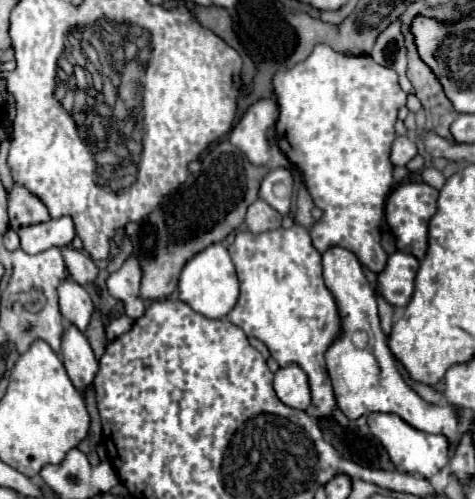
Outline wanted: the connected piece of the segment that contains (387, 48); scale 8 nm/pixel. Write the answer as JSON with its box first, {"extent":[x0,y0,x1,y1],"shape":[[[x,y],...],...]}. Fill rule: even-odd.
{"extent":[369,20,413,94],"shape":[[[401,20],[389,24],[379,36],[377,36],[377,42],[369,54],[377,64],[383,64],[383,66],[391,66],[397,76],[399,76],[399,86],[411,94],[413,92],[413,86],[411,82],[407,80],[405,76],[405,70],[407,70],[407,48],[405,48],[405,38],[403,38],[403,32],[401,32]]]}

